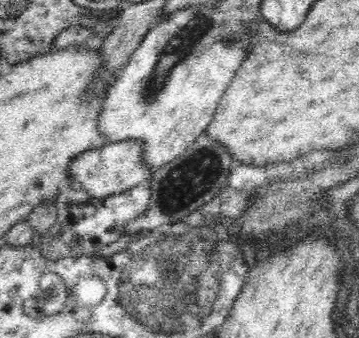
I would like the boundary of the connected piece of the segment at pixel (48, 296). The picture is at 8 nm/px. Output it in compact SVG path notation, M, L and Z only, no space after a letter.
M48 272L40 277L39 294L23 303L23 311L31 319L43 319L59 313L68 299L62 277Z

